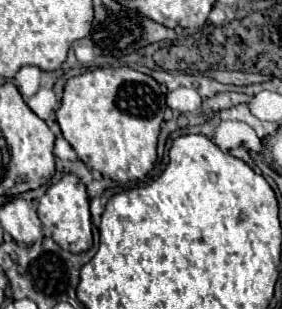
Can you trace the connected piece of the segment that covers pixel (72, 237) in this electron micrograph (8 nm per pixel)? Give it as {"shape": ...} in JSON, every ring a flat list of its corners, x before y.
{"shape":[[65,175,59,183,51,185,39,201,37,215,51,231,53,241,71,253,83,253,91,247,91,213,89,213,89,197,85,185,75,175]]}

